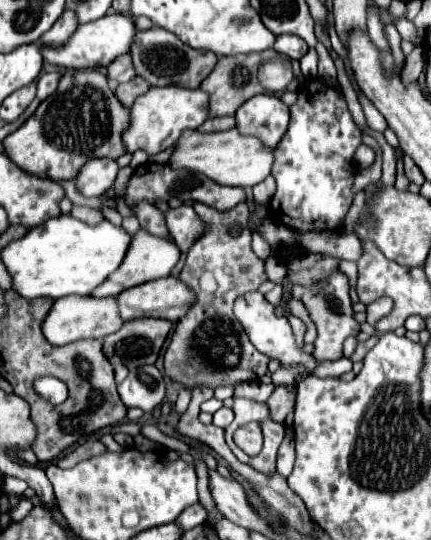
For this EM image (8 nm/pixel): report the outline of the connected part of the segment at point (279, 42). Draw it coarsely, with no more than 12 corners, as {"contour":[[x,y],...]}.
{"contour":[[294,34],[276,36],[274,50],[300,60],[308,44]]}

